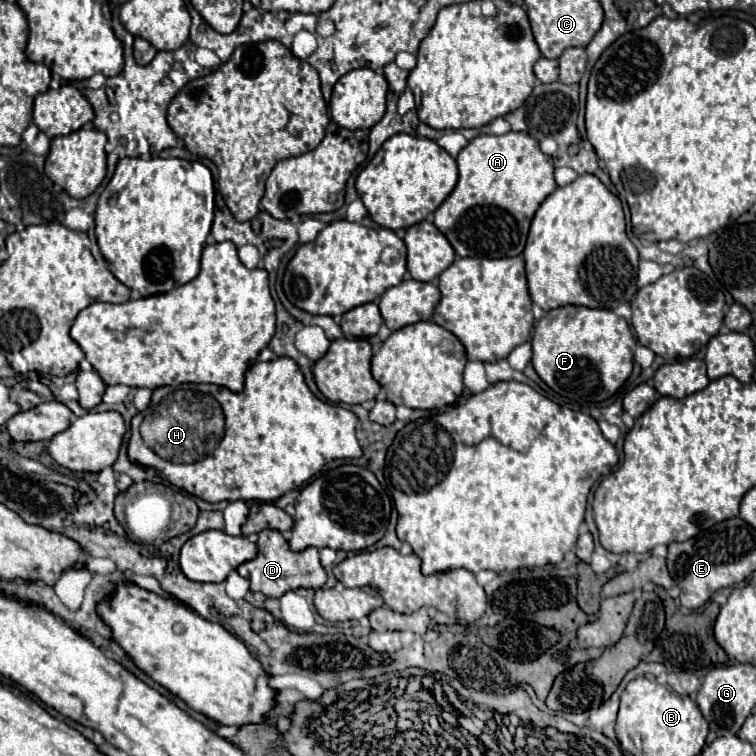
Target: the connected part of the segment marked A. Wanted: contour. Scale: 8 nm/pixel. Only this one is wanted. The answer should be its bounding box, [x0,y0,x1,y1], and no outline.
[433,132,557,256]

